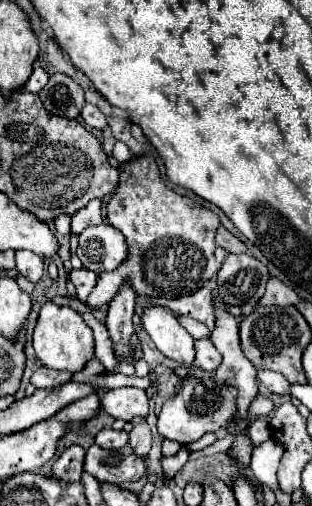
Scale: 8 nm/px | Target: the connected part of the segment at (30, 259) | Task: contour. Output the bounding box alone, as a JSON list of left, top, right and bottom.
[16,251,44,283]

